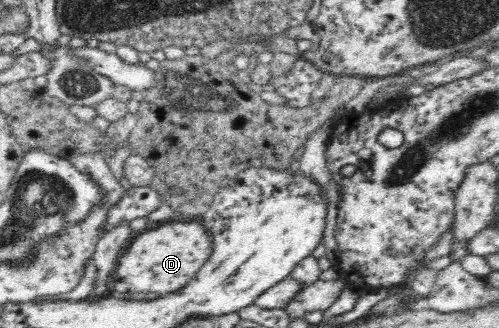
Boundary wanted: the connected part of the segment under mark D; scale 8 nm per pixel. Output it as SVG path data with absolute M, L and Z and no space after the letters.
M198 218L172 220L152 225L134 239L118 258L116 270L109 279L109 295L158 292L170 294L194 278L200 266L212 254L212 240Z

